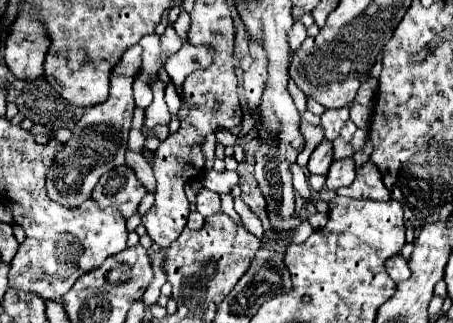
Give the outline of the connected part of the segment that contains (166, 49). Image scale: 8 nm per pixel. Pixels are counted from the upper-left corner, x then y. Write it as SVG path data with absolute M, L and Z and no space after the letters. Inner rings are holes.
M168 25L168 27L166 27L166 31L164 31L164 35L162 35L160 39L162 39L162 43L160 43L160 47L162 47L160 63L164 65L164 63L166 63L166 59L168 59L174 51L178 51L178 49L182 47L182 39L176 35L176 31L174 31L174 27L172 27L172 25Z

